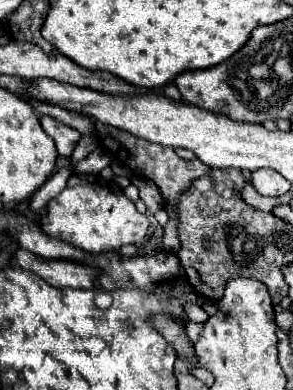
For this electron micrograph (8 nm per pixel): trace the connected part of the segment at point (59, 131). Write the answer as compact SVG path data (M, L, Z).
M48 115L40 117L40 123L42 123L44 133L56 143L58 153L60 153L62 157L70 157L72 151L74 151L74 147L76 147L76 143L80 141L80 133L74 131L74 129L70 129L70 127L66 127L66 125L60 123L58 119L48 117Z

